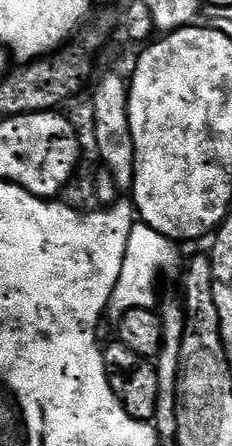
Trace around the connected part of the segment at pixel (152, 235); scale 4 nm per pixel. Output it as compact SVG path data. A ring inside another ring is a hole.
M138 220L128 232L126 253L122 262L121 273L118 274L117 285L110 296L106 314L114 322L118 322L130 309L151 308L158 302L156 290L158 280L164 274L172 274L181 269L179 245L169 239L168 236L160 234L144 221Z

